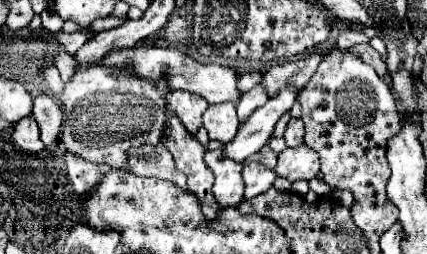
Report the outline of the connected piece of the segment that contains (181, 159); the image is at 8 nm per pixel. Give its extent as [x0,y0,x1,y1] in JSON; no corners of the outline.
[161,112,219,220]

